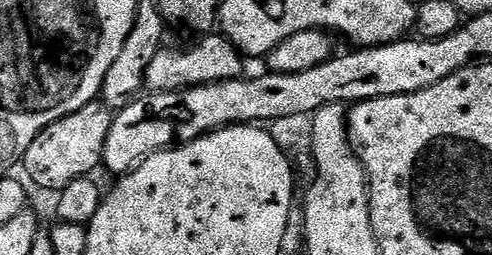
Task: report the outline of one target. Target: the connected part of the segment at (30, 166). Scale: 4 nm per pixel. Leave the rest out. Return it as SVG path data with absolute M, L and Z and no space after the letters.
M95 99L80 107L80 111L72 111L72 115L40 131L40 135L32 139L32 147L28 147L20 162L21 168L26 168L30 176L29 184L60 191L76 179L91 176L95 172L93 169L102 165L104 143L108 143L108 131L113 122L112 110L101 100Z

